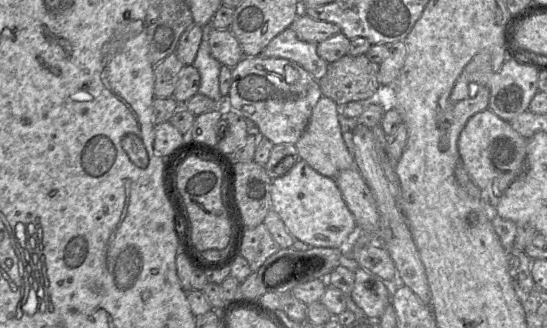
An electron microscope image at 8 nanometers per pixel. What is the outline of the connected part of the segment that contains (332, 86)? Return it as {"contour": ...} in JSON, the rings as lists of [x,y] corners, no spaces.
{"contour":[[[365,54],[346,55],[328,64],[325,76],[319,80],[322,95],[337,105],[373,100],[381,87],[379,72],[380,65],[370,61]]]}

